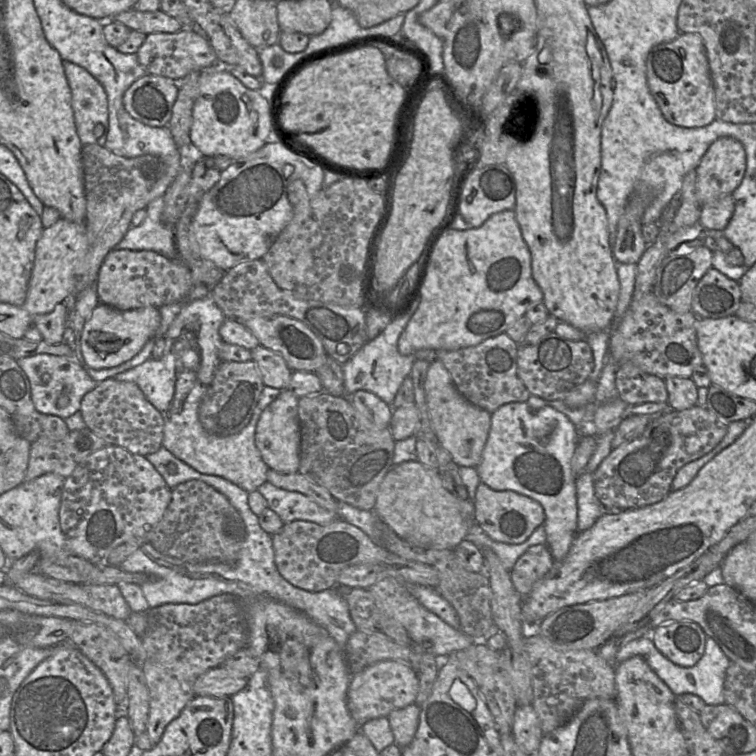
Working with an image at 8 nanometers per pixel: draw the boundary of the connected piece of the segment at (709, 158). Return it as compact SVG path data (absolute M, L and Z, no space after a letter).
M731 137L715 140L696 169L698 199L701 205L730 195L740 185L746 170L746 152L741 142Z

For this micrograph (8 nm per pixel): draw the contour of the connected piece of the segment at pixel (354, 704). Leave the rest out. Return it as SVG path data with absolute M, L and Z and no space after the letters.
M384 660L374 663L351 676L347 693L347 705L359 729L369 720L388 717L397 709L414 704L419 691L416 672L404 663Z

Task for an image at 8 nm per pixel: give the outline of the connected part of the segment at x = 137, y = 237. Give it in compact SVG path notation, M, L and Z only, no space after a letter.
M164 198L150 201L146 217L135 227L130 227L116 249L152 250L168 258L175 257L173 227L163 222Z

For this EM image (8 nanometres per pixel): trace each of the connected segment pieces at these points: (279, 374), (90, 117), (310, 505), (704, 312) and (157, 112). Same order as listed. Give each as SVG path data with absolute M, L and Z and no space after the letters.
M260 344L251 353L265 386L280 390L288 389L293 371L279 353Z
M62 61L71 91L76 131L83 146L99 145L99 137L108 127L108 99L101 83L86 69Z
M267 481L257 491L266 499L268 508L274 511L284 524L299 520L325 526L339 518L336 512L320 507L309 497L277 488Z
M711 267L694 289L691 311L698 318L723 318L735 315L741 301L739 283Z
M146 74L125 91L124 108L133 119L143 124L168 127L178 95L179 82Z

